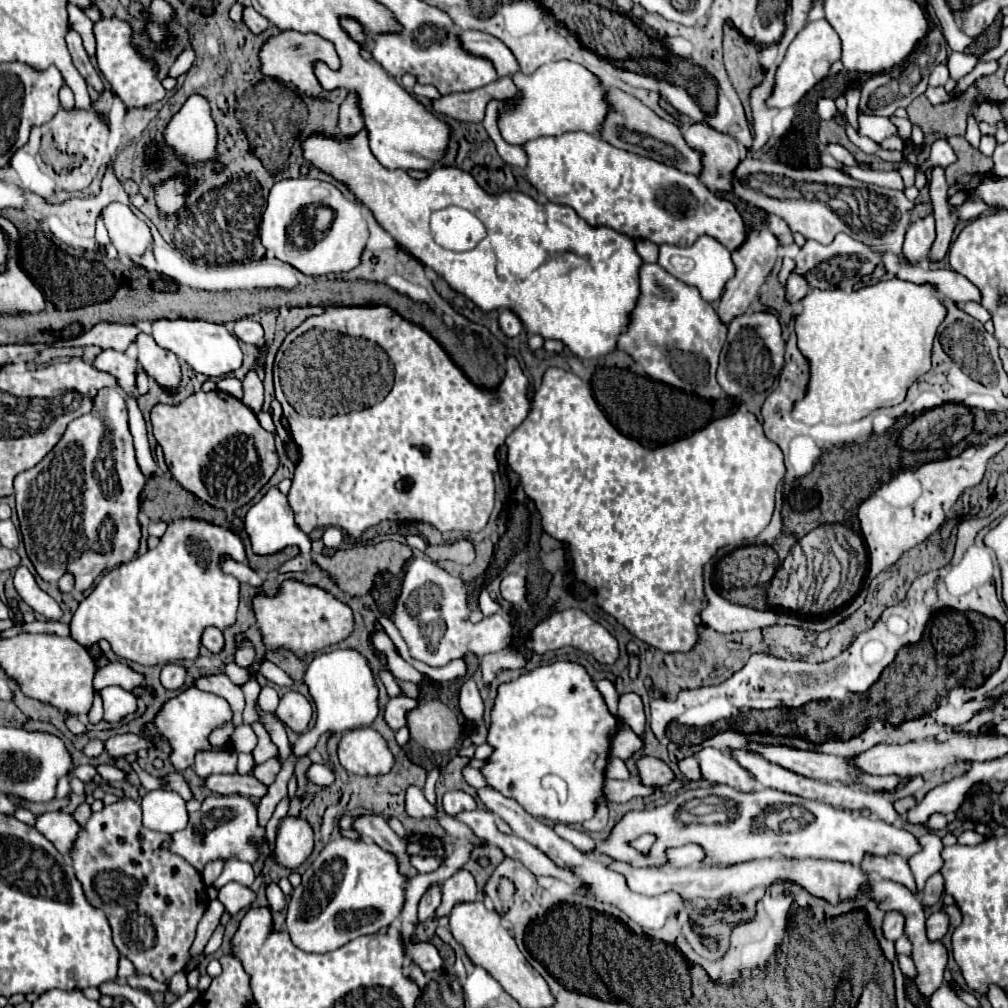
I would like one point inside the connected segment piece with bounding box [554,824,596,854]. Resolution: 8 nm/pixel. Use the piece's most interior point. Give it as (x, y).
(581, 840)

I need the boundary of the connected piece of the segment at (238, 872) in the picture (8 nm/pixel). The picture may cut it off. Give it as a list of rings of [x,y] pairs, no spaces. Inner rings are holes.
[[[226,860],[224,862],[224,872],[214,882],[214,888],[220,890],[228,882],[240,882],[244,886],[250,886],[254,882],[254,870],[252,870],[252,866],[246,864],[246,862],[240,862],[240,860]]]

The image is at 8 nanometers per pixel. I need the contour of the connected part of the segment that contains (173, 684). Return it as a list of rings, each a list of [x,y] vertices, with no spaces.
[[[169,663],[162,668],[162,674],[160,674],[160,682],[166,690],[178,690],[184,686],[186,682],[185,669],[175,663]]]

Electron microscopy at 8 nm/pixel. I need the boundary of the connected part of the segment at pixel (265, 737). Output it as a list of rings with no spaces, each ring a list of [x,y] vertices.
[[[255,722],[252,724],[252,728],[256,735],[258,736],[258,743],[254,750],[252,751],[252,755],[254,758],[254,764],[263,764],[270,758],[274,758],[277,756],[277,747],[271,741],[269,734],[266,729],[260,722]]]

